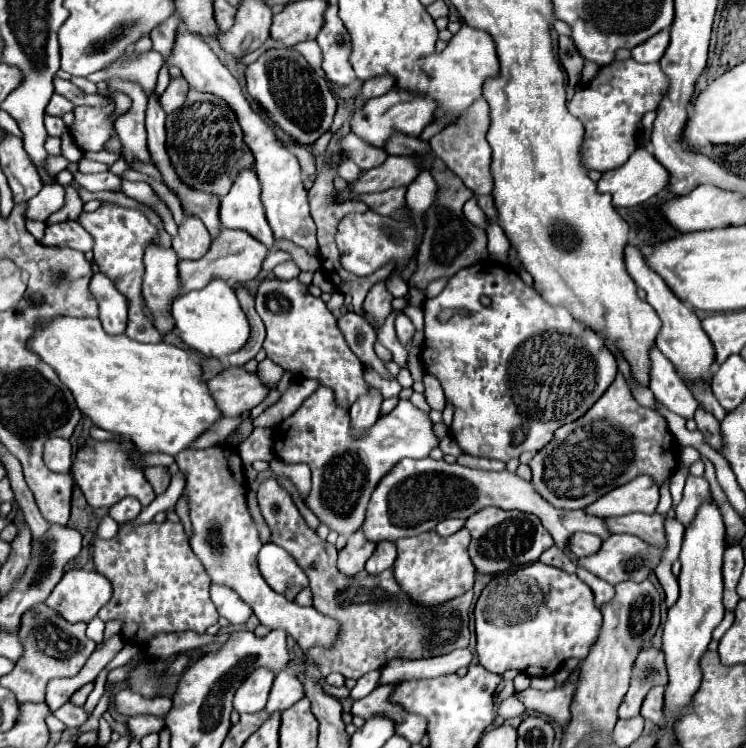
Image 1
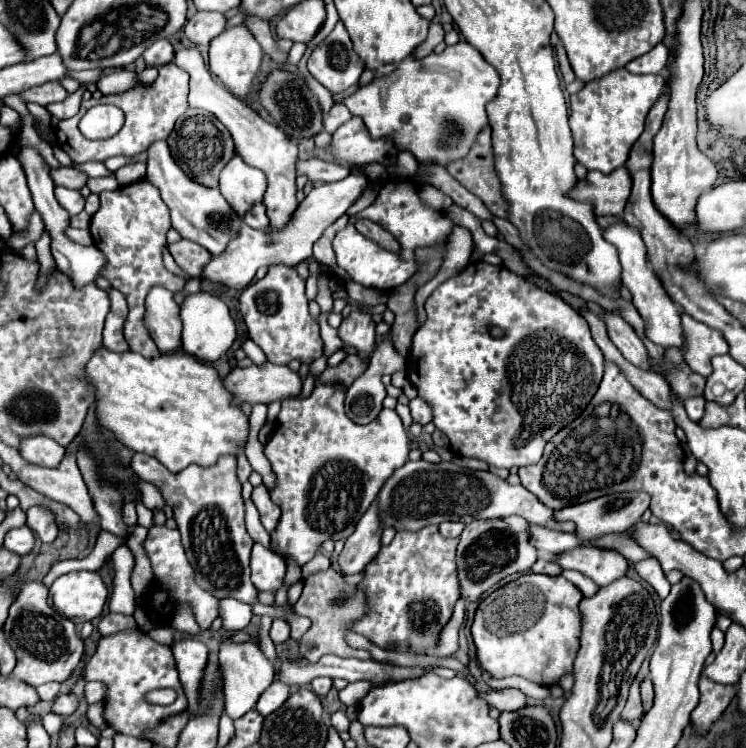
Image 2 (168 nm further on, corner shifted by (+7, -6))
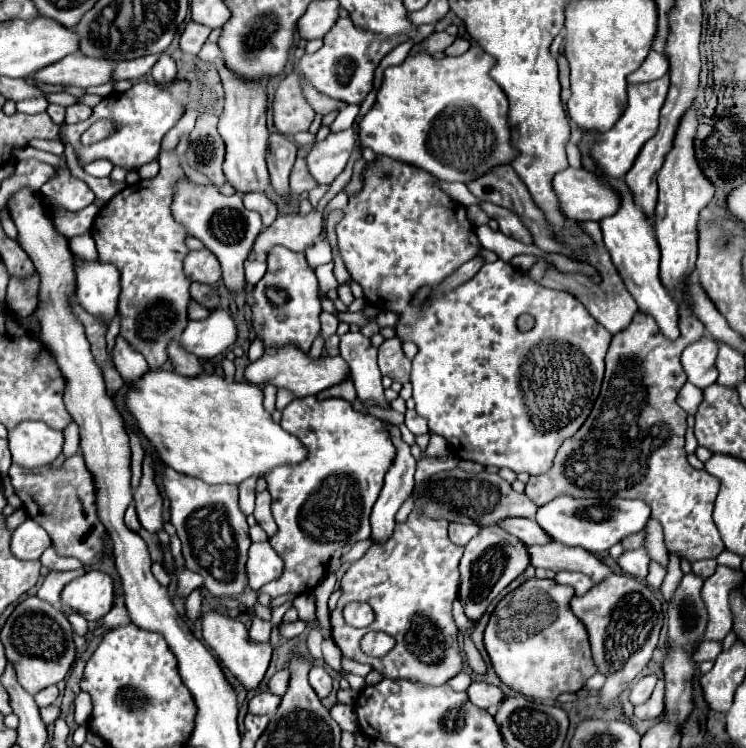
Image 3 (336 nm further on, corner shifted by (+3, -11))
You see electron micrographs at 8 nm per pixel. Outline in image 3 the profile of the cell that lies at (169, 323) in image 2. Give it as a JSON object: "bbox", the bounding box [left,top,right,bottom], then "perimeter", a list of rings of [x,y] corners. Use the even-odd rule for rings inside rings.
{"bbox":[169,341,203,377],"perimeter":[[[173,341],[169,345],[169,359],[173,361],[175,371],[181,373],[181,375],[185,375],[185,377],[195,377],[195,375],[203,373],[201,361],[195,355],[183,351],[183,347],[181,347],[179,341]]]}

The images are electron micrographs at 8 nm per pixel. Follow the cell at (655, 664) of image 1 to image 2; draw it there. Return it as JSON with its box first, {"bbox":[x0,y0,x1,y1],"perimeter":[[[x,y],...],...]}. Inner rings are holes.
{"bbox":[621,680,643,722],"perimeter":[[[633,680],[631,692],[629,692],[629,700],[627,700],[627,704],[625,704],[625,710],[623,710],[621,718],[631,722],[631,720],[641,718],[641,714],[643,714],[643,708],[641,708],[641,698],[639,698],[639,682]]]}

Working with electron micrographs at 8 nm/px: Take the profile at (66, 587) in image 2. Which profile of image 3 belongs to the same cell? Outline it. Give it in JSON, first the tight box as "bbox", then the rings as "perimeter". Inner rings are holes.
{"bbox":[61,569,113,621],"perimeter":[[[91,569],[63,589],[61,605],[83,615],[87,621],[99,621],[111,611],[113,597],[113,577]]]}

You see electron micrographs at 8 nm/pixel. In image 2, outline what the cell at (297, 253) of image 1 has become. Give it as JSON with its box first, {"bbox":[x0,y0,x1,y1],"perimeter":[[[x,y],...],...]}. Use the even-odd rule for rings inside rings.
{"bbox":[243,204,269,232],"perimeter":[[[257,204],[255,210],[249,210],[247,212],[247,218],[243,218],[245,224],[249,224],[251,228],[255,230],[261,230],[261,232],[269,232],[269,218],[265,214],[265,204]]]}

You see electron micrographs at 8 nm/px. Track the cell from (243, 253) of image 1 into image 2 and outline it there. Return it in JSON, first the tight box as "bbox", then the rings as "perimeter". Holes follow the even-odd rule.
{"bbox":[201,174,369,290],"perimeter":[[[349,174],[339,182],[315,186],[307,194],[307,198],[299,204],[293,218],[281,232],[271,228],[269,234],[263,234],[259,230],[243,226],[241,234],[237,234],[237,238],[233,238],[233,242],[229,242],[229,246],[225,248],[225,254],[213,256],[211,262],[205,264],[205,270],[201,272],[201,280],[221,284],[229,290],[243,290],[245,286],[251,284],[251,280],[255,278],[255,272],[261,266],[273,266],[273,264],[297,266],[299,262],[311,256],[311,248],[315,240],[323,234],[323,230],[331,226],[339,216],[343,216],[347,208],[367,190],[367,186],[369,186],[369,180],[363,174]]]}

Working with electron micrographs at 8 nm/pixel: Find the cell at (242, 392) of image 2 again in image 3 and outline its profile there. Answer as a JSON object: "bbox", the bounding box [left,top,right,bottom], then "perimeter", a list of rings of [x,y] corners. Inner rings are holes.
{"bbox":[245,345,349,397],"perimeter":[[[295,345],[279,347],[279,349],[275,351],[275,355],[265,353],[261,359],[257,359],[255,363],[251,363],[251,365],[245,369],[245,379],[247,379],[249,383],[255,383],[255,385],[271,383],[271,385],[275,385],[277,389],[279,389],[279,387],[285,387],[285,389],[293,391],[295,397],[317,395],[317,393],[323,391],[323,389],[329,389],[329,387],[333,387],[333,385],[343,383],[347,377],[349,377],[349,365],[347,365],[345,359],[341,359],[339,355],[337,355],[337,357],[321,355],[321,357],[317,357],[317,359],[313,359],[309,353],[301,351],[301,349],[295,347]]]}

